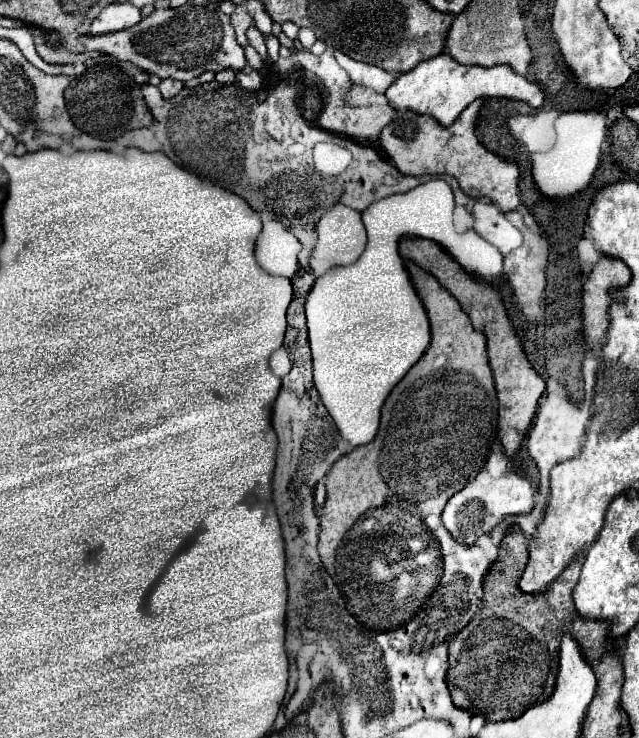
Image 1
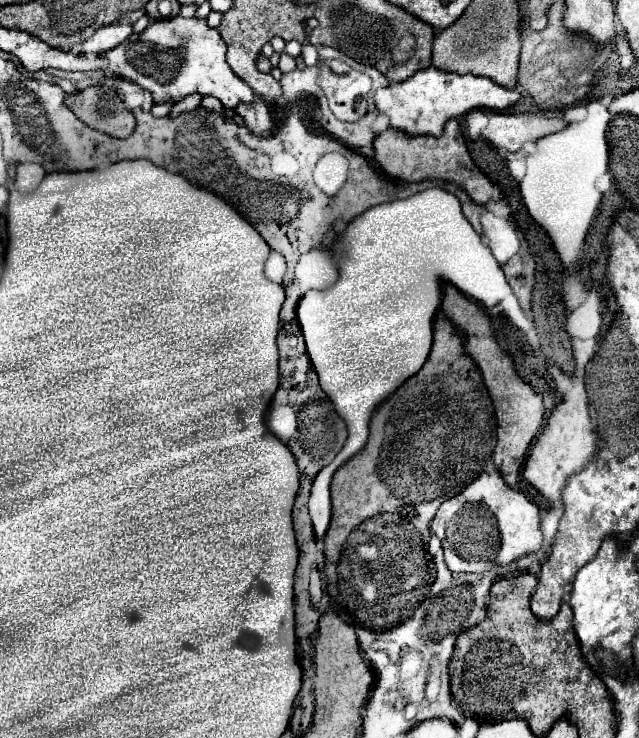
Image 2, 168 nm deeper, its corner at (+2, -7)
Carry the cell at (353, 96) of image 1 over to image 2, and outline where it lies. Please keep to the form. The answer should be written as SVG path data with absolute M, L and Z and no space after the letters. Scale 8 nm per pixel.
M320 60L318 84L324 88L332 114L342 122L356 122L366 114L370 76L340 60Z

